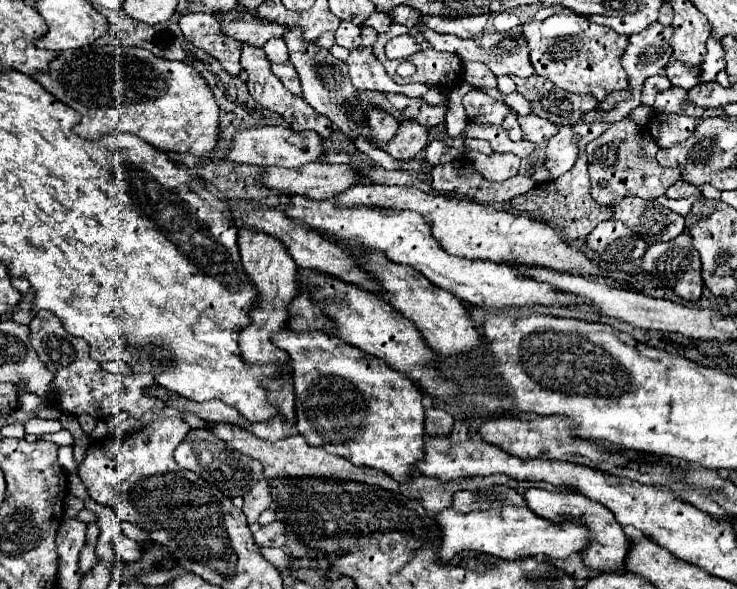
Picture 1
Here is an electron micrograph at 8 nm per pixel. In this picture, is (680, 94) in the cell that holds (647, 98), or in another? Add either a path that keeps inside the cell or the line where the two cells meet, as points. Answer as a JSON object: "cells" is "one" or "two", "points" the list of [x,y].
{"cells":"two","points":[[652,107],[654,106],[656,95],[658,93],[661,93],[662,91],[670,90],[673,86]]}

